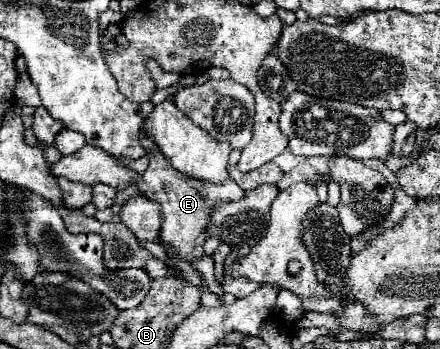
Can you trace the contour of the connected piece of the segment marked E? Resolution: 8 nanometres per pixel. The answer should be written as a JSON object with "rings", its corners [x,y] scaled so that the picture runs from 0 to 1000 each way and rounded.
{"rings":[[[345,415],[332,433],[341,467],[336,484],[305,519],[305,530],[318,542],[318,553],[327,564],[336,564],[341,576],[359,582],[368,593],[368,656],[364,656],[364,679],[386,696],[380,731],[386,739],[407,739],[423,751],[434,751],[443,739],[459,731],[459,702],[464,702],[464,650],[473,645],[477,628],[477,599],[491,576],[527,576],[527,570],[545,570],[555,559],[555,547],[527,519],[518,513],[518,524],[509,530],[477,530],[464,536],[459,524],[445,524],[445,513],[427,513],[423,501],[409,501],[409,490],[395,490],[395,479],[382,467],[382,456],[364,438],[364,427],[355,415]]]}

